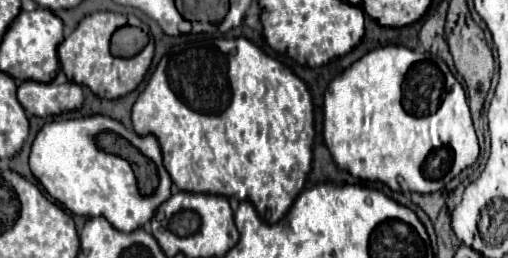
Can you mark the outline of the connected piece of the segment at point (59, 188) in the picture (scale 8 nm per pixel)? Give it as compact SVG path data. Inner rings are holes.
M84 116L84 118L70 118L70 120L56 120L44 124L42 130L36 134L30 152L30 170L34 178L42 184L42 188L60 204L64 204L70 212L78 216L104 216L112 222L114 228L120 232L132 232L142 228L154 216L156 208L170 196L172 180L162 166L162 152L160 144L154 136L138 136L132 130L126 130L118 120L108 116ZM102 130L112 130L124 136L130 144L138 144L138 150L154 160L160 172L160 186L150 198L142 198L138 190L138 182L128 160L106 154L96 148L94 136Z

